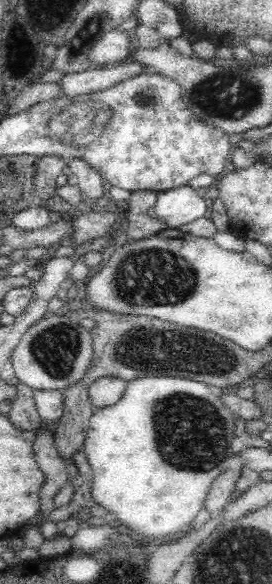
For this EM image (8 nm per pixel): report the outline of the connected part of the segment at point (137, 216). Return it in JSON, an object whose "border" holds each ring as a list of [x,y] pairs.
{"border":[[[135,191],[128,199],[129,217],[126,243],[145,239],[167,228],[162,220],[150,217],[148,209],[154,207],[158,192]]]}

